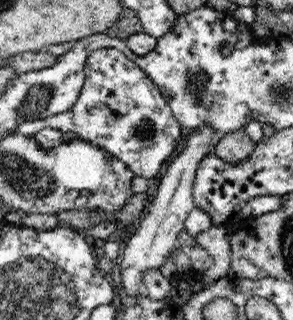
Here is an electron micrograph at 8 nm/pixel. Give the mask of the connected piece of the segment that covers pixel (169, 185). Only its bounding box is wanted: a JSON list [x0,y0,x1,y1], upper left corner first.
[121,126,216,298]

